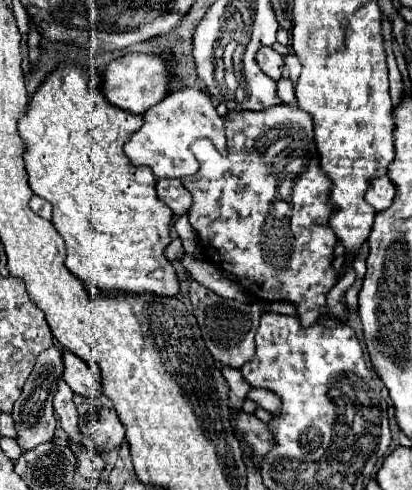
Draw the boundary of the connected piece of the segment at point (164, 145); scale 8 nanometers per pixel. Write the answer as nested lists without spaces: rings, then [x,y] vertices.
[[[185,87],[169,93],[161,103],[145,111],[143,119],[145,125],[125,145],[125,155],[133,167],[149,167],[159,179],[183,179],[197,173],[199,163],[191,153],[191,145],[197,139],[211,139],[213,145],[227,155],[223,119],[217,115],[215,105],[205,91]]]

